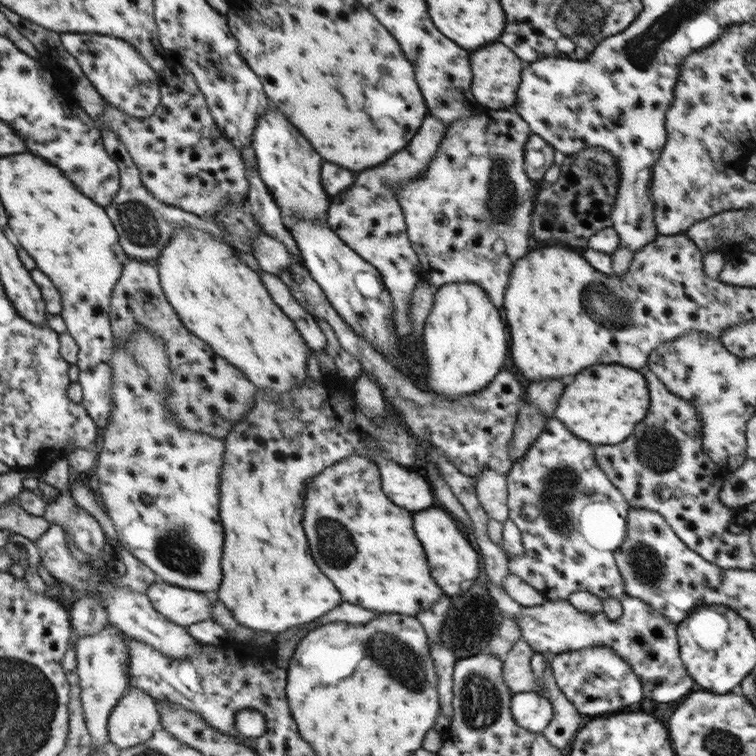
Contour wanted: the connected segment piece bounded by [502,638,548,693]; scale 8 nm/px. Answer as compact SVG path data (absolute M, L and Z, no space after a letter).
M520 639L513 647L510 652L508 652L506 660L503 661L503 679L504 682L508 685L508 688L513 693L536 693L537 690L541 690L541 688L546 688L547 684L543 679L537 679L535 677L534 671L531 667L531 660L536 656L535 650L524 640Z

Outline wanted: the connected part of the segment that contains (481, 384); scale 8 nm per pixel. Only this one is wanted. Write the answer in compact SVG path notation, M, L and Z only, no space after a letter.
M450 283L434 289L434 304L421 336L426 386L449 399L485 389L508 356L506 326L498 307L478 283Z

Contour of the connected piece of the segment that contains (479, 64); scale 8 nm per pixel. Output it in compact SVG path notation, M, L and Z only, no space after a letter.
M502 42L488 45L488 50L476 49L469 58L472 69L471 91L476 100L492 110L502 110L518 101L518 90L522 84L524 60Z

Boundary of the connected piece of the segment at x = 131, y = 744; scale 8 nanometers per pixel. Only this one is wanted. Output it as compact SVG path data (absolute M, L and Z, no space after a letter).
M130 688L112 715L110 738L123 750L140 746L154 738L160 726L158 701L147 690Z

